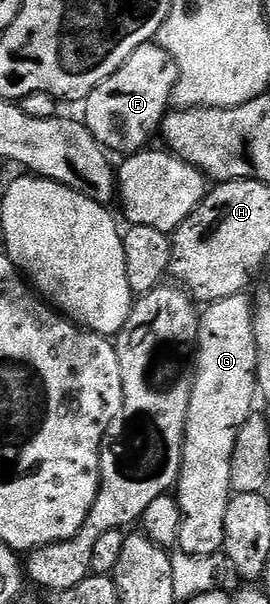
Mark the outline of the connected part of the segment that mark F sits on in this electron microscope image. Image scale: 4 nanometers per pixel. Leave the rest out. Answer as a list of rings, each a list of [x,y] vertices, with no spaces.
[[[150,43],[131,51],[127,63],[115,71],[103,83],[99,83],[85,98],[84,104],[84,125],[87,126],[91,135],[95,137],[101,146],[106,150],[128,155],[139,153],[150,144],[149,136],[156,134],[161,127],[161,120],[165,114],[170,112],[173,101],[173,88],[177,85],[177,65],[171,59],[171,55],[162,45]]]

